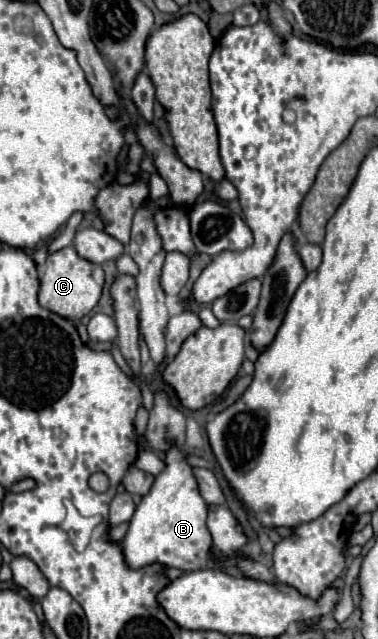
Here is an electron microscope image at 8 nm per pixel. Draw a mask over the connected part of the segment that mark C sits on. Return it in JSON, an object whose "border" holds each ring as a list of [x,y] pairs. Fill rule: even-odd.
{"border":[[[67,246],[63,250],[53,252],[45,262],[45,270],[41,276],[41,288],[39,288],[39,304],[63,318],[81,320],[99,302],[103,284],[105,284],[105,274],[101,266],[85,258],[79,258],[75,248]]]}

